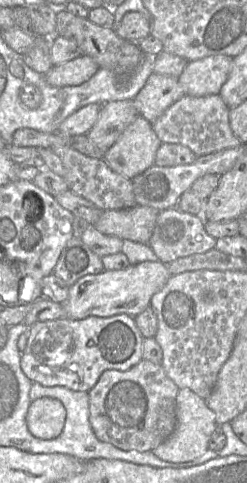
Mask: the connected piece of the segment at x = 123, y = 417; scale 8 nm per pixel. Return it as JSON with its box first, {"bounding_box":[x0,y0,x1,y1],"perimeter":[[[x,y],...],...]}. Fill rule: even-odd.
{"bounding_box":[89,359,178,451],"perimeter":[[[142,359],[126,371],[106,370],[89,394],[89,421],[96,437],[115,447],[127,451],[153,451],[167,440],[176,428],[176,396],[178,386],[168,377],[163,366]]]}

